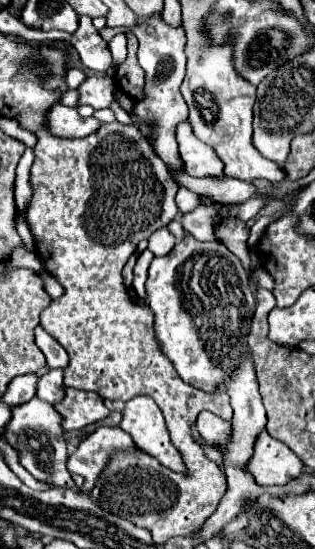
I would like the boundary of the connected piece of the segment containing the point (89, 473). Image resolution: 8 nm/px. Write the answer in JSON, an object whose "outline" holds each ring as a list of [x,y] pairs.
{"outline":[[[98,427],[90,437],[86,437],[68,457],[68,471],[84,477],[80,491],[88,493],[94,487],[114,451],[130,449],[132,445],[132,437],[120,427]]]}

